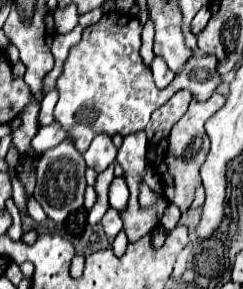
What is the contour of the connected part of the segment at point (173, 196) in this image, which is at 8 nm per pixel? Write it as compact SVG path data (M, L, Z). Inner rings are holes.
M220 93L212 95L212 99L208 99L208 101L196 101L196 99L192 99L192 103L190 103L190 107L188 107L190 115L184 115L184 117L172 127L172 131L170 131L170 147L168 147L168 151L166 151L166 155L164 155L164 161L168 163L168 175L164 175L164 195L166 195L166 199L168 199L170 203L178 205L182 213L188 211L190 203L194 201L196 187L202 183L202 181L200 181L200 167L202 167L202 163L206 161L206 155L208 155L208 151L210 151L210 139L208 139L208 135L206 135L204 125L206 125L206 121L208 121L218 109L224 107L224 103L226 103L226 99L224 99Z

